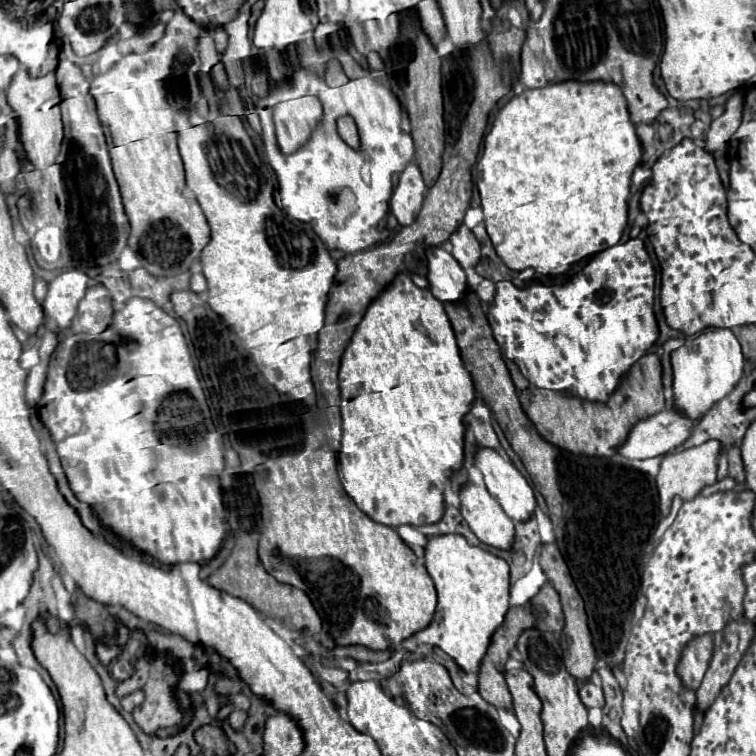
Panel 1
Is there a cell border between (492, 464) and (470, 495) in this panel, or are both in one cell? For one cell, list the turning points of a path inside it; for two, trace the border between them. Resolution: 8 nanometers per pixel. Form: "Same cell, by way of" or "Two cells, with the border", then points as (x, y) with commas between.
Two cells, with the border (485, 486), (489, 494), (499, 502), (505, 514), (516, 523)

